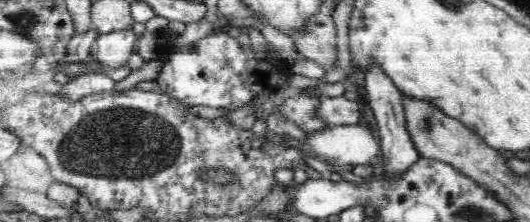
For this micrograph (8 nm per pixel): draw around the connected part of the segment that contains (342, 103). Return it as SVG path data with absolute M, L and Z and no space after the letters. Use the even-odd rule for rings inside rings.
M343 95L338 97L323 96L323 100L317 106L313 117L327 121L331 127L357 125L359 120L361 120L361 112L357 101L348 100Z

